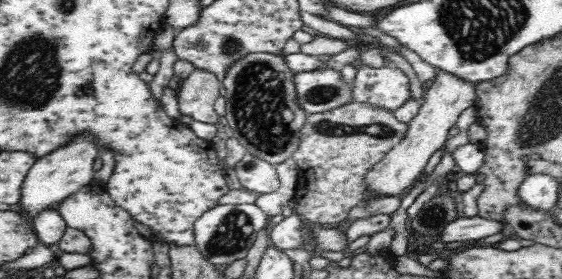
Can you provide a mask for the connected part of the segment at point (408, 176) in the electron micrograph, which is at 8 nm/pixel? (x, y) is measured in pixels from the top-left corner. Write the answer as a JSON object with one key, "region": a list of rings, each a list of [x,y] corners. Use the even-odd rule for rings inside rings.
{"region":[[[435,68],[435,78],[425,88],[424,102],[417,116],[408,124],[405,137],[367,173],[368,187],[363,193],[365,194],[363,202],[371,196],[402,197],[420,180],[429,158],[433,157],[435,151],[439,151],[448,140],[449,129],[457,124],[459,116],[465,109],[474,105],[477,98],[475,89],[473,83],[466,83],[451,73]]]}

